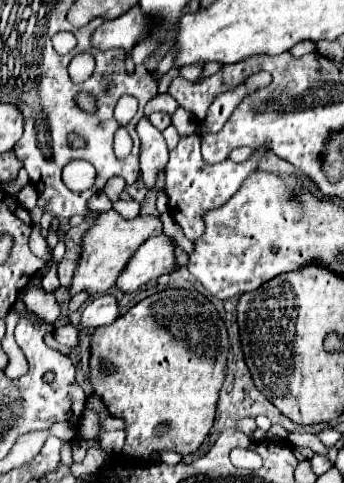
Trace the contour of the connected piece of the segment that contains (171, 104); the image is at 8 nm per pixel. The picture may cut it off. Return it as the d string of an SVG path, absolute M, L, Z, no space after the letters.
M159 93L157 97L153 97L147 105L145 105L145 115L149 117L155 111L165 111L169 115L173 115L179 109L179 105L175 103L175 99L169 93Z

